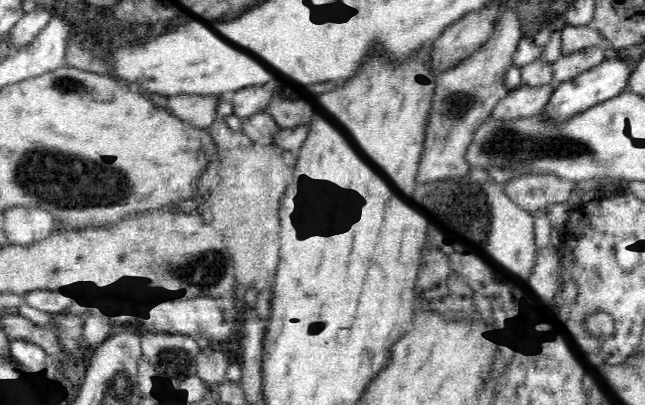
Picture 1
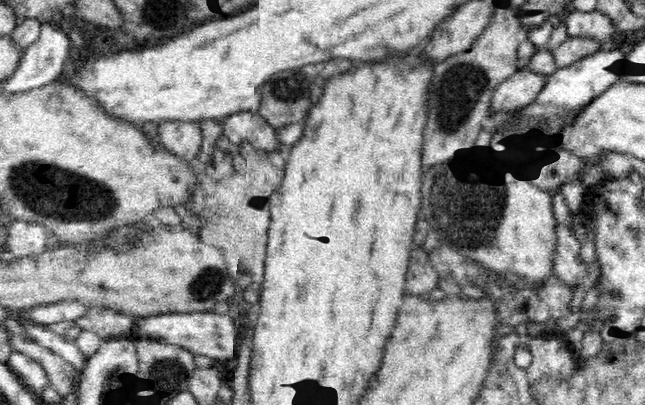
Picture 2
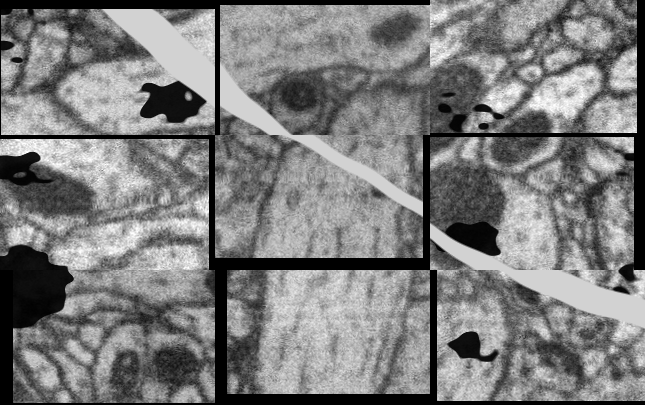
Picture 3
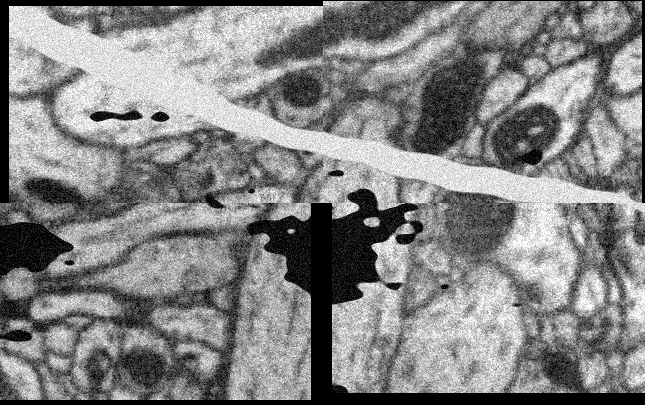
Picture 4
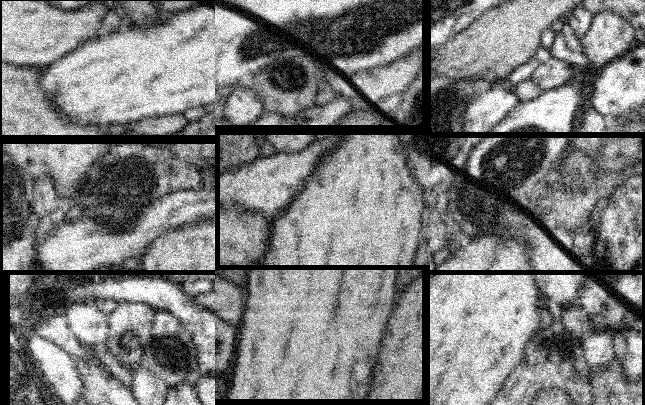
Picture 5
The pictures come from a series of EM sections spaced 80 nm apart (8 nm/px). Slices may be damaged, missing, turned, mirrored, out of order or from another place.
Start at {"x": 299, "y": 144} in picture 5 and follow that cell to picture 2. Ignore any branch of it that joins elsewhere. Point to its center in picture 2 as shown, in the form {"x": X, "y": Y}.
{"x": 262, "y": 136}

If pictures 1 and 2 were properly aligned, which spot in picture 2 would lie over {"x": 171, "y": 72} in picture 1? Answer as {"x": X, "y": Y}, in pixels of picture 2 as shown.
{"x": 162, "y": 92}

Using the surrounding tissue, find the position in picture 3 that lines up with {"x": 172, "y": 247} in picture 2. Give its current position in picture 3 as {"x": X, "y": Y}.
{"x": 160, "y": 249}

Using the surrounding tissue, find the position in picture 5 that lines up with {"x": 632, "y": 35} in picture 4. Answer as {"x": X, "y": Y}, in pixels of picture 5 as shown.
{"x": 626, "y": 55}

